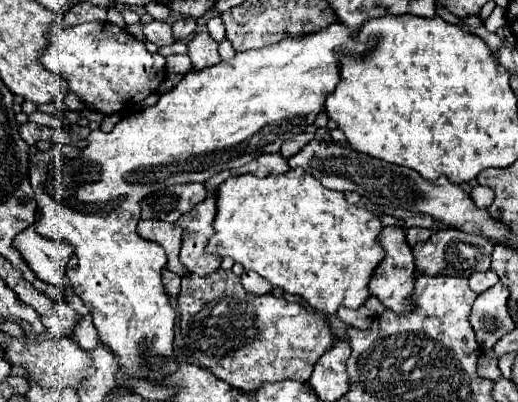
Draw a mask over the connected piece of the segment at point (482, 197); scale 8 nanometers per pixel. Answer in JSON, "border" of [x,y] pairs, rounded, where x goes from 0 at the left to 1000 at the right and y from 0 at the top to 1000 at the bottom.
{"border":[[[915,463],[907,488],[911,488],[911,498],[915,498],[915,507],[923,517],[946,517],[946,507],[954,498],[954,478],[946,468],[938,468],[938,463]]]}

